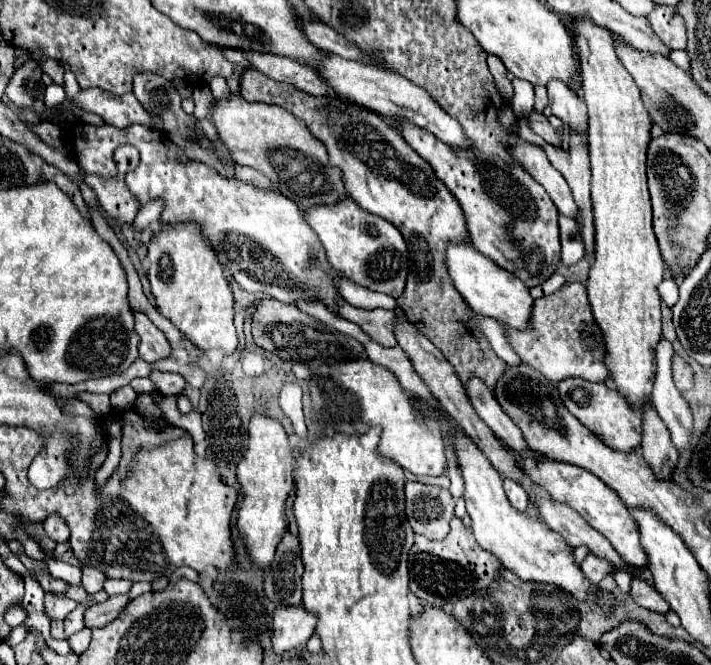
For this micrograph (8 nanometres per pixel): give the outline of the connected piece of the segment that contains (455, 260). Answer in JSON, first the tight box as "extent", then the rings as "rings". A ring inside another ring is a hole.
{"extent":[446,241,534,329],"rings":[[[470,241],[446,245],[446,269],[454,287],[470,305],[470,309],[474,309],[480,315],[488,315],[500,323],[506,323],[510,327],[524,329],[524,325],[528,323],[528,315],[534,299],[530,297],[526,285],[516,275],[512,275],[510,271],[504,271],[492,259],[476,251]]]}

